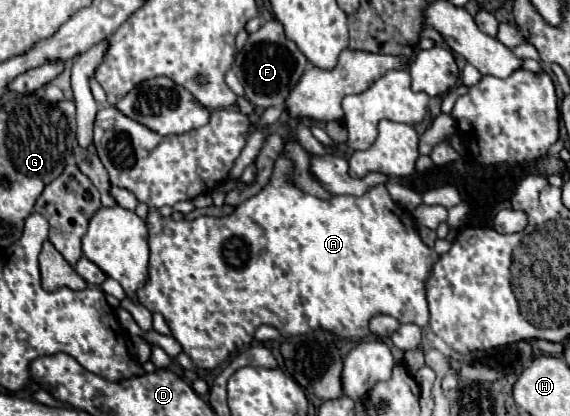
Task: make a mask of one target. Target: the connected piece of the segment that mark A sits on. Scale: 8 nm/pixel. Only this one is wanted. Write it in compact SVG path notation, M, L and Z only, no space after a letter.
M280 156L274 164L274 174L270 178L270 182L266 184L266 188L248 198L246 202L242 202L234 214L224 216L224 218L196 218L196 220L172 220L172 218L164 218L158 214L156 208L148 210L146 216L146 226L148 226L148 246L150 246L150 264L148 264L148 282L144 288L138 290L138 302L144 304L150 312L160 312L164 316L164 320L168 322L172 336L180 342L182 350L190 356L192 364L196 368L202 370L214 370L216 366L220 366L232 352L240 350L242 346L248 346L254 338L254 332L258 326L268 324L274 326L284 338L290 336L300 336L300 334L308 334L314 332L318 328L334 332L338 338L350 340L350 342L358 342L362 338L366 338L370 334L368 330L368 322L370 318L378 316L378 314L390 314L394 316L400 324L416 324L420 328L424 328L428 324L428 302L426 302L426 290L424 290L424 282L432 270L432 264L436 262L438 254L428 248L416 228L416 222L412 218L412 214L408 210L402 210L388 194L384 184L376 184L370 190L362 194L362 196L333 196L330 200L320 200L314 198L310 194L304 194L302 190L298 190L292 182L288 182L288 172L292 172L292 162L284 156Z

